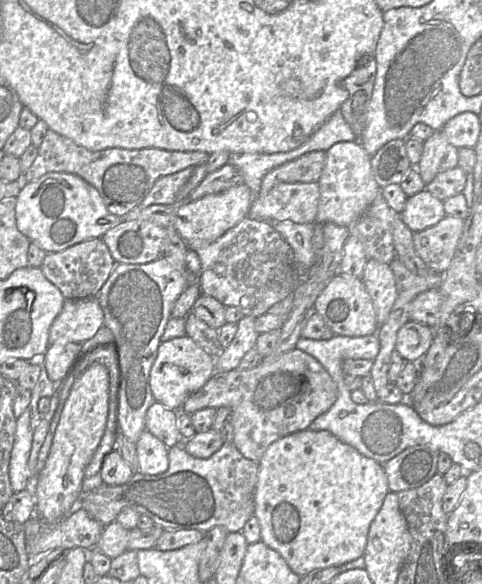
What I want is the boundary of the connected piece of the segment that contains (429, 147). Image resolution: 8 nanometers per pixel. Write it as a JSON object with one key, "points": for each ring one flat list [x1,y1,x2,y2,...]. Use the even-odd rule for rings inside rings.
{"points":[[440,130,423,143,423,153,416,168,426,185,439,173,458,167,459,149,451,145]]}

